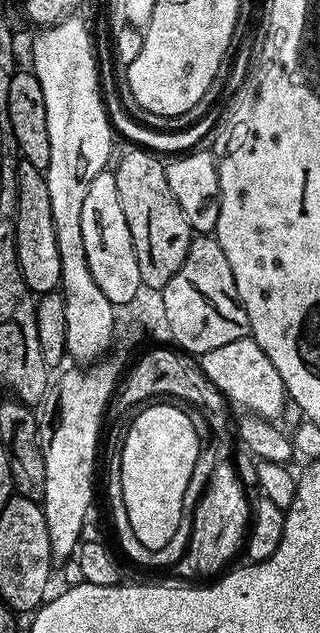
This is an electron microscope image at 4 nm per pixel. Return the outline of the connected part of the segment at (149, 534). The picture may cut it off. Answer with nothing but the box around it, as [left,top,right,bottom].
[119,401,202,550]

